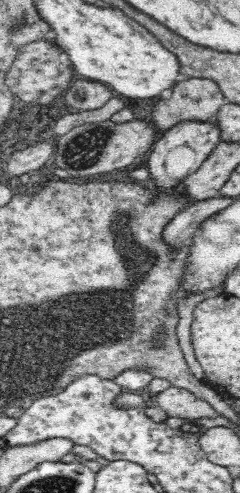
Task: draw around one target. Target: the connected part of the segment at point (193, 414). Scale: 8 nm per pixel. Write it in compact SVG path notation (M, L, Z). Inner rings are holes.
M176 386L163 390L155 398L167 417L201 419L215 418L218 415L209 402L197 398L197 395Z

